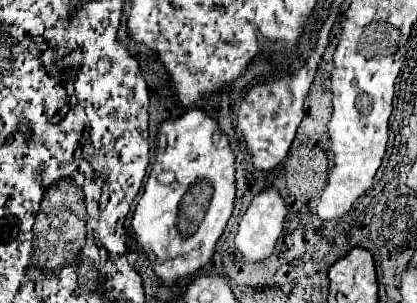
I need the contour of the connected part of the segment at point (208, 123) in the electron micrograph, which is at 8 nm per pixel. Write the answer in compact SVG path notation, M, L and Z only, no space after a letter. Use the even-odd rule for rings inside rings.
M190 109L174 121L164 121L160 133L166 137L166 147L156 151L152 171L164 169L157 175L161 185L150 173L132 217L132 229L138 245L154 255L154 273L162 285L174 287L212 259L216 241L224 233L236 193L234 155L218 123L200 109Z

